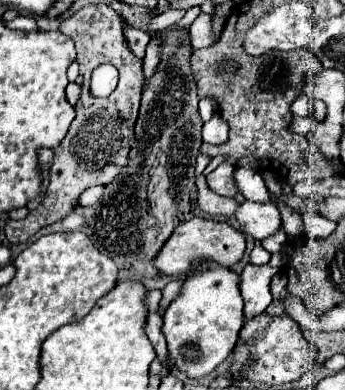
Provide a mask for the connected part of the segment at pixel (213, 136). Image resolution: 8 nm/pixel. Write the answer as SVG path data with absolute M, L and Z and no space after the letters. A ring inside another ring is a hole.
M214 116L202 128L202 140L208 144L222 144L228 138L228 124L222 116Z

